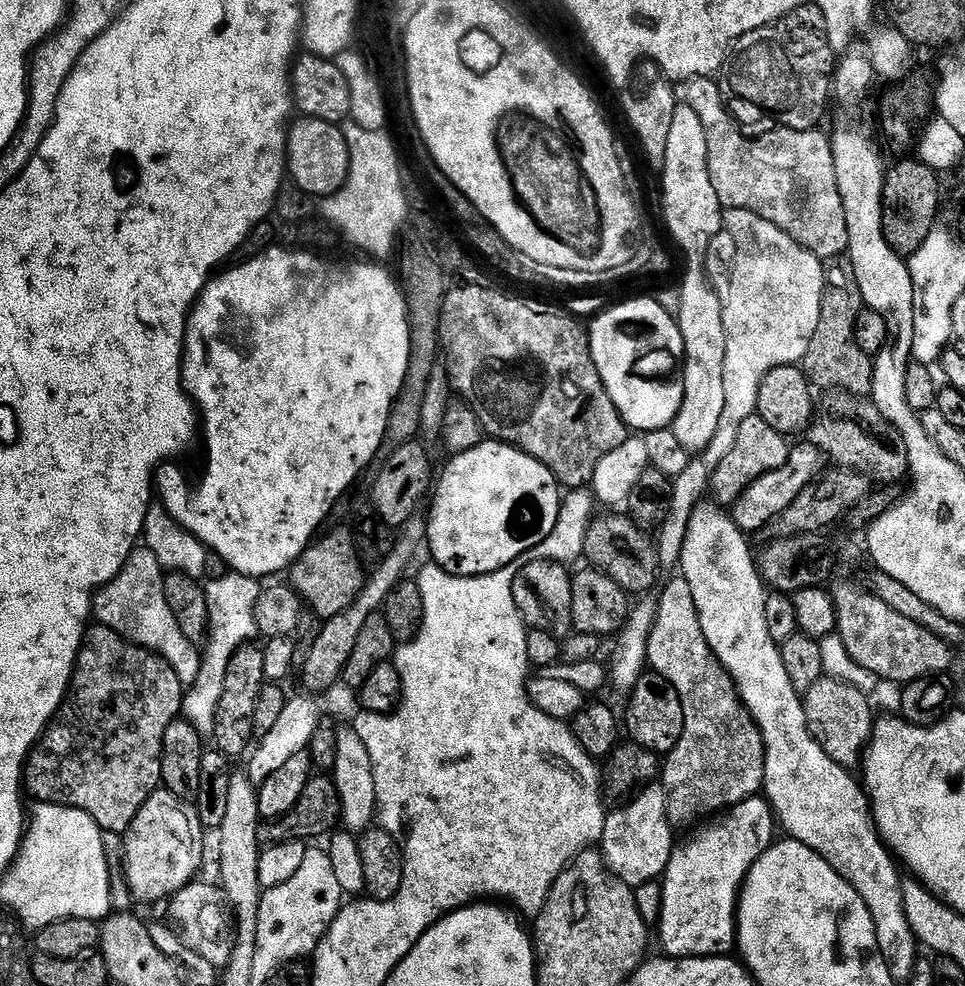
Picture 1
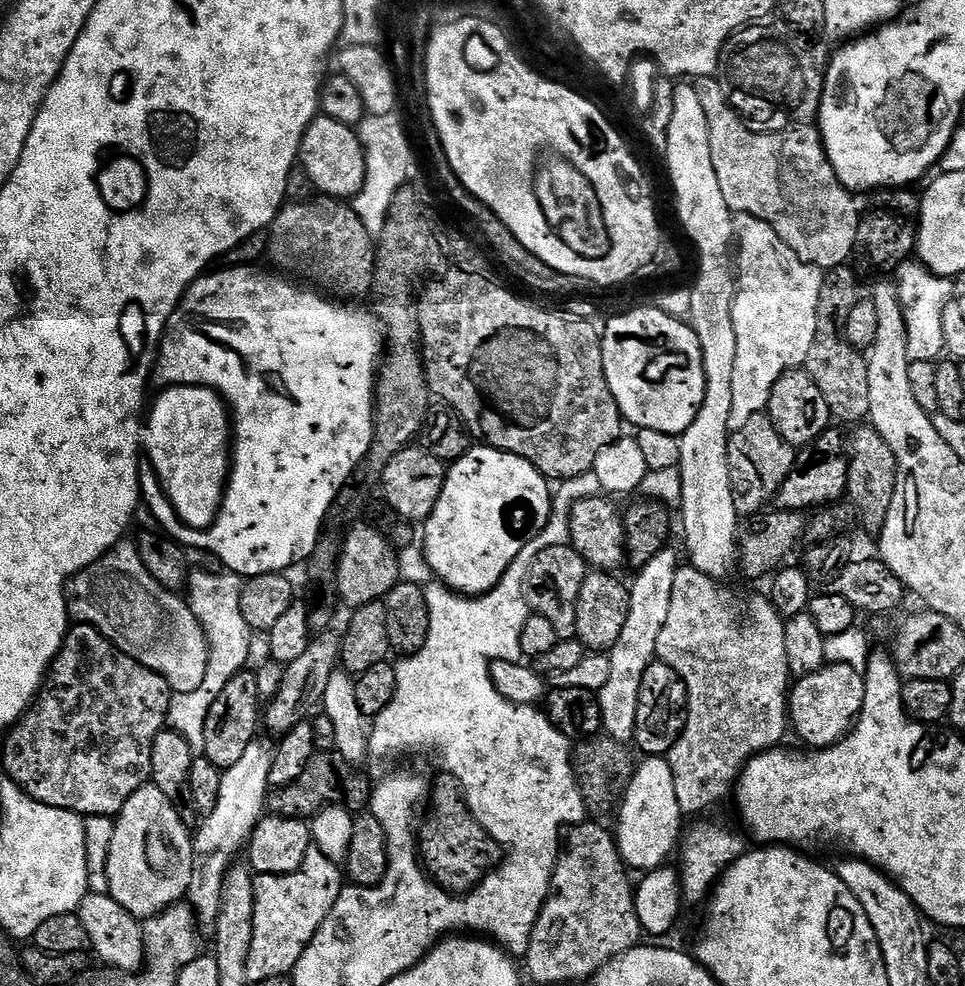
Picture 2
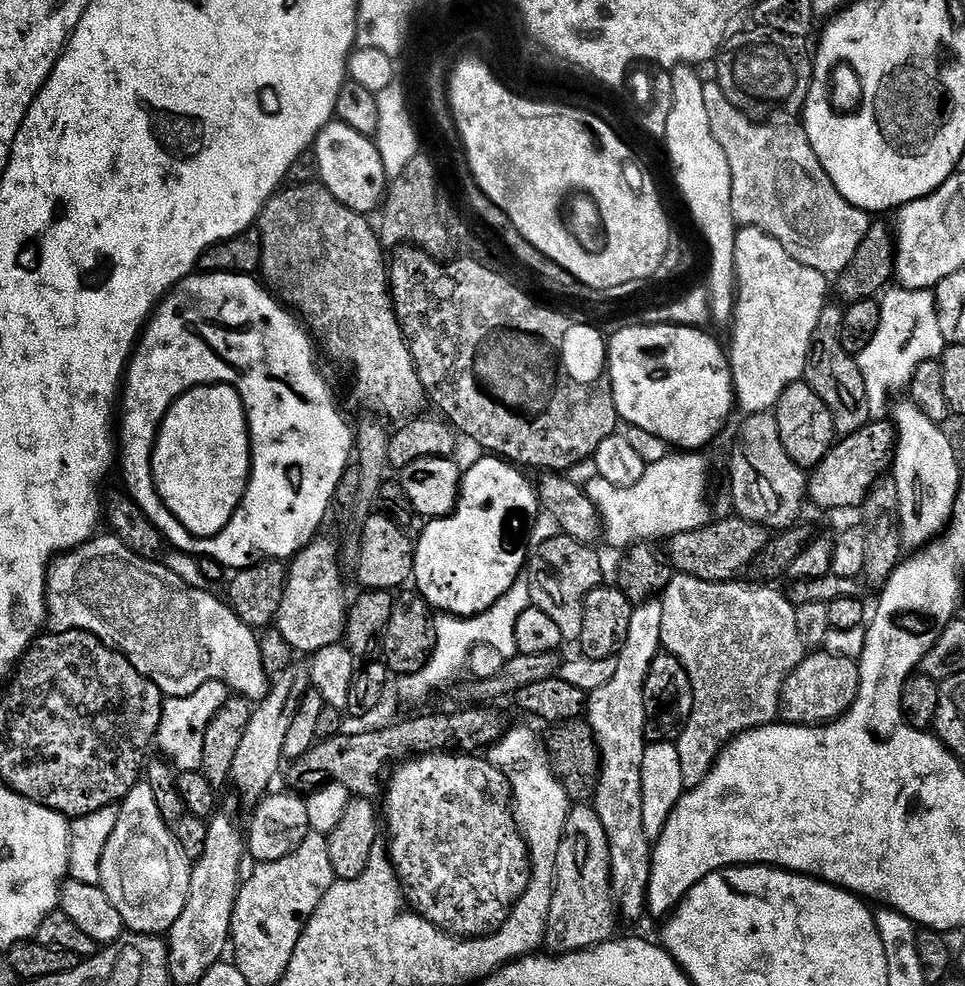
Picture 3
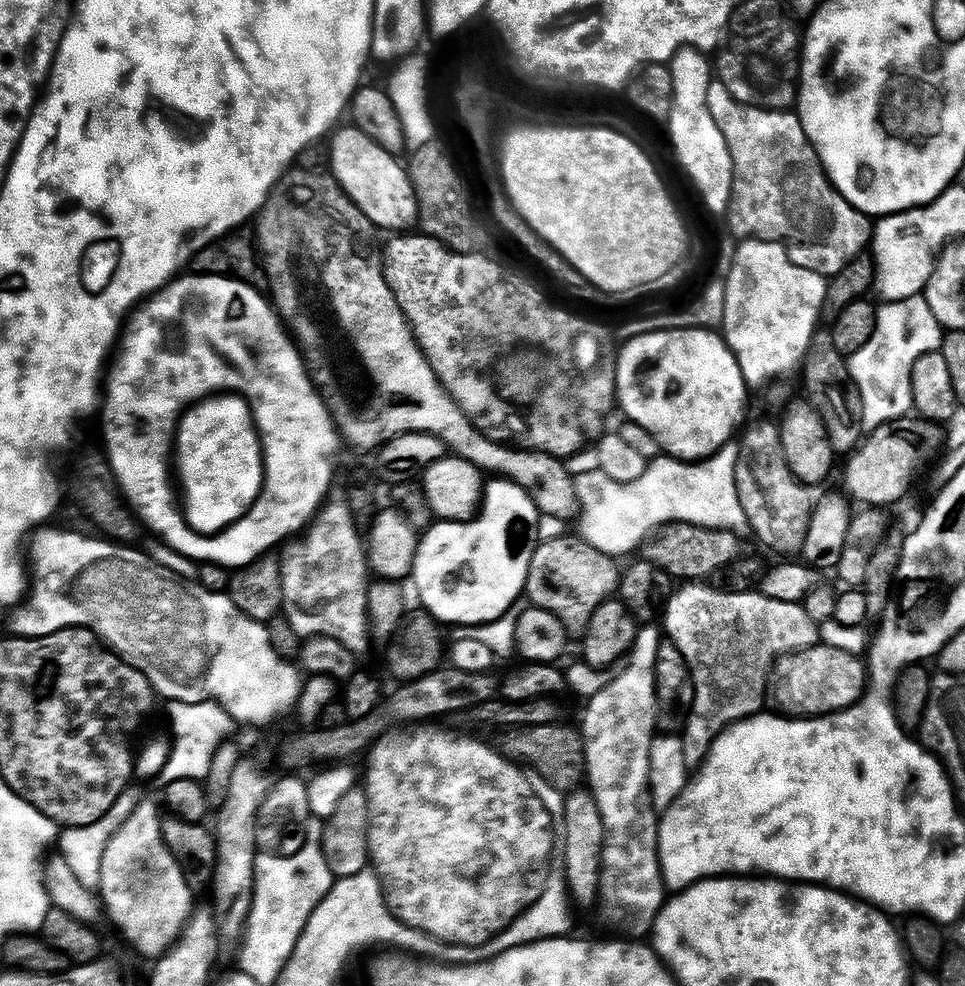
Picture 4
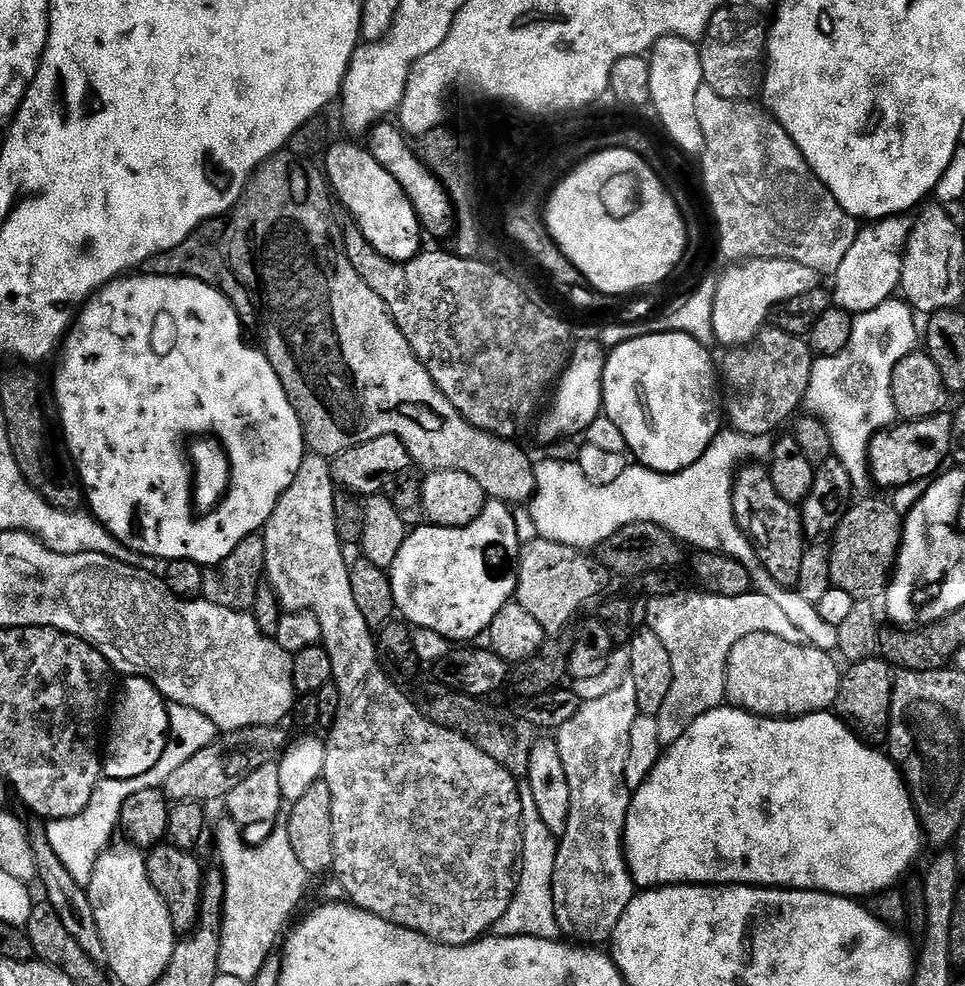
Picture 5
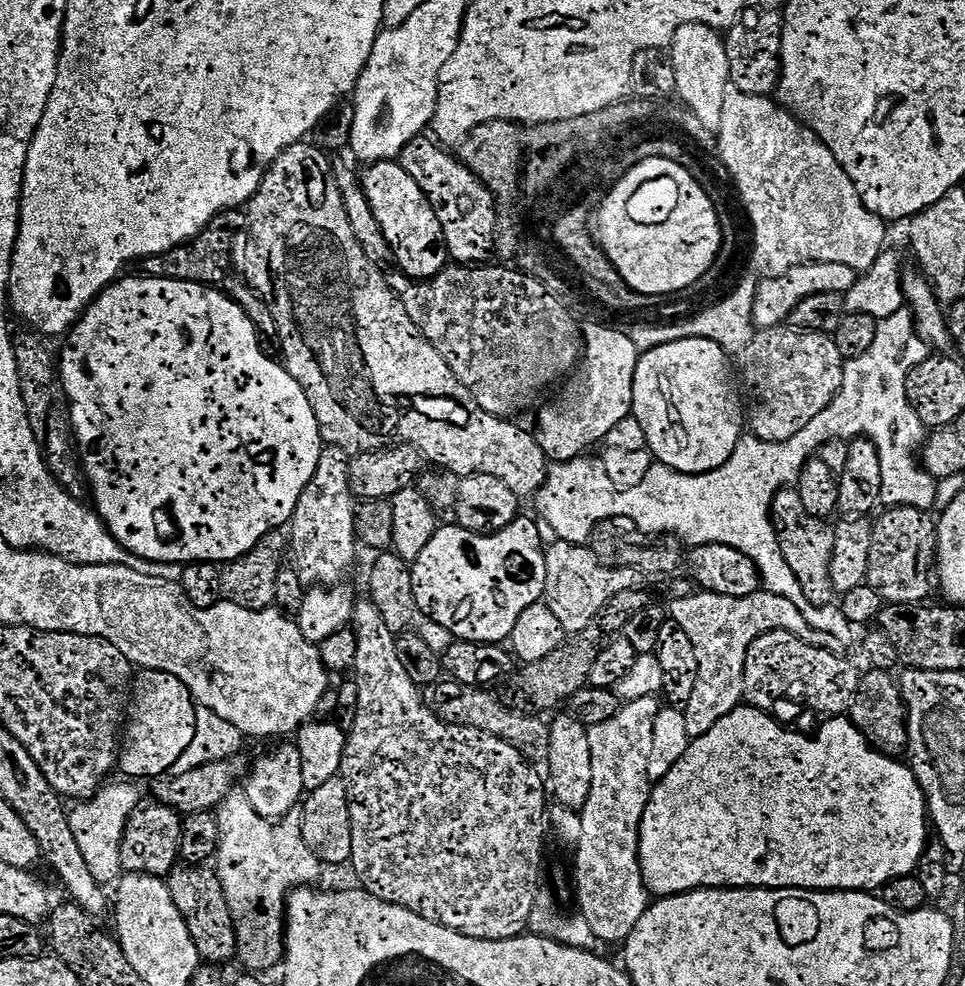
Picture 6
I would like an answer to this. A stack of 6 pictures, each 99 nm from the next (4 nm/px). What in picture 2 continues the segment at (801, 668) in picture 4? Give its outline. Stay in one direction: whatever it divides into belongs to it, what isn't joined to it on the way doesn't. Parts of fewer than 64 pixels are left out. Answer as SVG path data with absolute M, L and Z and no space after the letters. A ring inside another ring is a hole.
M825 663L814 674L799 677L788 694L788 719L791 729L812 750L832 748L852 731L864 705L864 673L850 670L850 666Z

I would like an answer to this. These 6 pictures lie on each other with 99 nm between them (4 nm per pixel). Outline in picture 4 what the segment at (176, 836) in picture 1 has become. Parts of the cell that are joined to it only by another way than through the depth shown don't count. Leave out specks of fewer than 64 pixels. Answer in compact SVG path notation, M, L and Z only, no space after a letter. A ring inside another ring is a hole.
M143 802L114 834L112 841L106 846L105 858L102 860L102 880L98 892L102 897L103 907L107 915L108 912L112 915L117 930L142 955L161 958L176 947L177 941L183 936L189 920L194 915L194 907L192 908L192 888L188 885L191 884L189 877L184 875L179 862L175 860L174 854L163 840L161 809L157 808L149 802Z

